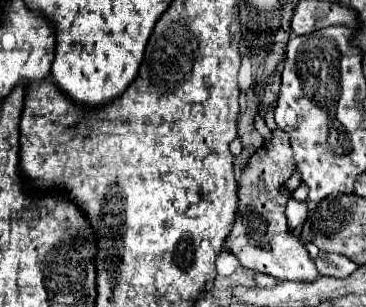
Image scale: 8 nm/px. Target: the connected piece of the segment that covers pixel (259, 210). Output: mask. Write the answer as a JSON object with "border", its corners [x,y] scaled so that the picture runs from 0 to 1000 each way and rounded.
{"border":[[[751,420],[740,433],[746,453],[686,505],[658,557],[653,674],[642,687],[642,733],[615,785],[615,811],[637,824],[664,870],[746,896],[757,915],[850,915],[866,909],[872,889],[861,883],[828,785],[801,765],[779,707],[784,655],[801,642],[790,622],[773,622],[779,590],[806,557],[801,485],[790,472],[790,440],[773,433],[773,420]]]}

